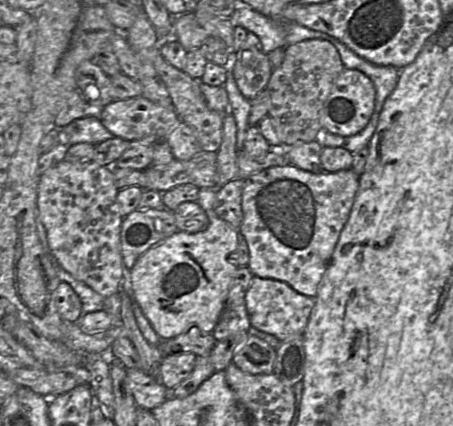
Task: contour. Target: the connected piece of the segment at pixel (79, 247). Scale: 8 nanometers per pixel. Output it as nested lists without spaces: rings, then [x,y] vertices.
[[[61,161],[38,180],[38,218],[46,229],[48,247],[58,266],[103,297],[121,290],[124,265],[120,250],[123,218],[118,210],[118,189],[110,166]]]

